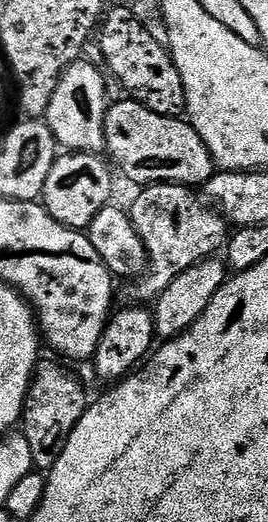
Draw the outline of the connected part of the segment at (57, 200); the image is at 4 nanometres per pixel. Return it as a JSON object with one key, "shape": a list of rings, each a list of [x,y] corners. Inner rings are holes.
{"shape":[[[62,153],[52,165],[48,181],[44,181],[41,202],[60,225],[85,232],[96,215],[111,202],[110,194],[114,191],[114,179],[110,176],[112,167],[102,158],[98,153]]]}

